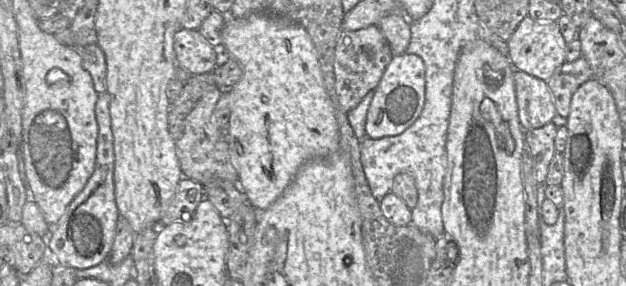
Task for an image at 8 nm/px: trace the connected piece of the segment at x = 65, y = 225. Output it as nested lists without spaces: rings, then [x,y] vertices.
[[[109,93],[98,94],[95,115],[98,123],[96,166],[84,189],[71,201],[64,215],[46,236],[48,257],[54,262],[74,268],[87,269],[107,261],[112,250],[120,213],[115,198],[115,152],[111,126]]]

